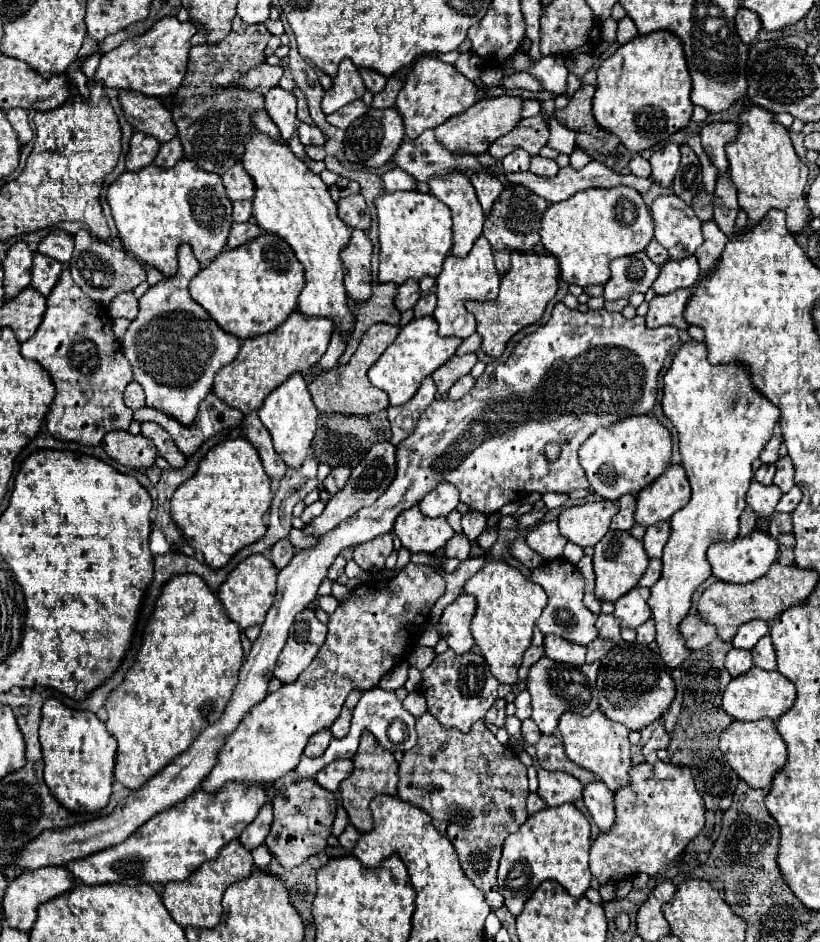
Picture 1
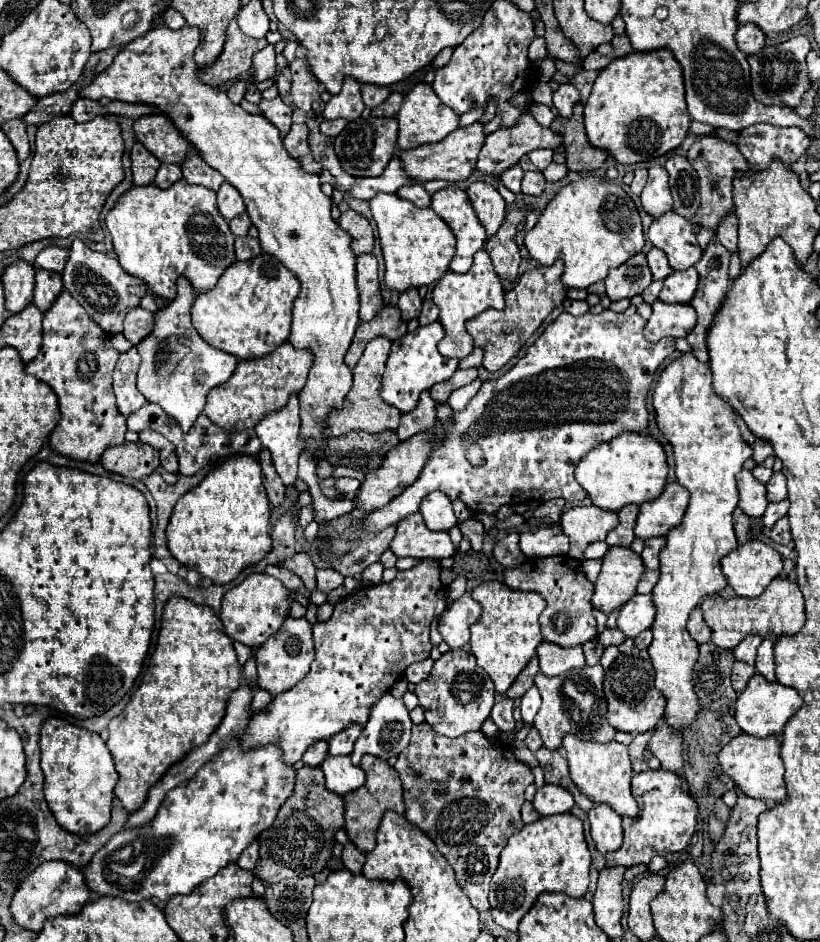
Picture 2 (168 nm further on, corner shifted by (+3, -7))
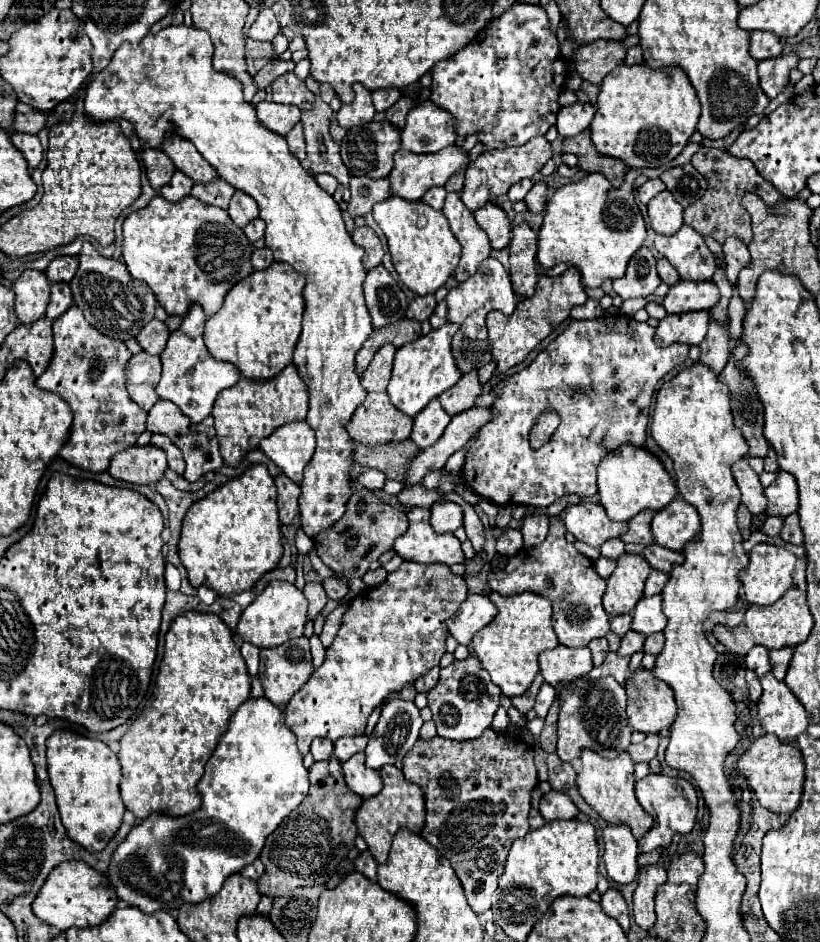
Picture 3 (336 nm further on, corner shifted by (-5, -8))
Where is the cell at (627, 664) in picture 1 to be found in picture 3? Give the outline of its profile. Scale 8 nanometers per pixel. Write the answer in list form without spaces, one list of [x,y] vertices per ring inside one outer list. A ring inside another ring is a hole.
[[[639,668],[625,680],[627,690],[627,724],[637,732],[663,732],[675,720],[675,700],[669,684],[653,676],[651,670]]]

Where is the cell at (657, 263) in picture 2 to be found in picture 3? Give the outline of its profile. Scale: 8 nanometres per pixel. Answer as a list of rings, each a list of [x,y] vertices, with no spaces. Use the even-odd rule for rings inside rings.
[[[665,258],[657,260],[657,272],[659,272],[661,280],[663,280],[665,284],[669,284],[669,286],[673,286],[673,284],[679,282],[679,274],[677,274],[677,270],[675,270],[675,268],[669,264],[669,260],[665,260]]]

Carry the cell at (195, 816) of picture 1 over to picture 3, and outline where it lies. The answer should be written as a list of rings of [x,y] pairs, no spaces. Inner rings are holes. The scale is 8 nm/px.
[[[265,696],[243,702],[231,718],[227,734],[219,740],[219,746],[205,764],[205,774],[199,780],[197,790],[201,794],[199,810],[185,816],[169,816],[163,812],[151,814],[141,820],[141,824],[135,824],[113,852],[107,878],[119,900],[137,906],[147,914],[155,910],[177,910],[187,902],[197,904],[217,894],[227,876],[241,872],[259,856],[267,836],[303,802],[309,790],[303,756],[295,746],[293,732],[285,726],[283,710],[271,704]]]

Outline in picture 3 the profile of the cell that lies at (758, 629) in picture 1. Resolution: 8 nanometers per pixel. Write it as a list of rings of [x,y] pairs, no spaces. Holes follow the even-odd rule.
[[[753,646],[749,650],[749,654],[745,656],[745,664],[747,664],[747,668],[755,670],[757,676],[767,674],[771,670],[771,666],[769,666],[769,650],[765,646]]]

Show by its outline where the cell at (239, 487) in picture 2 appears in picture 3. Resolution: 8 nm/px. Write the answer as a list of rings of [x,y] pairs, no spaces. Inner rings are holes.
[[[265,464],[249,466],[241,476],[227,480],[223,486],[201,498],[185,514],[185,524],[181,528],[179,558],[187,568],[189,582],[197,588],[201,584],[213,588],[217,594],[237,594],[249,590],[265,572],[273,570],[283,554],[281,544],[281,522],[275,504],[275,484]]]

